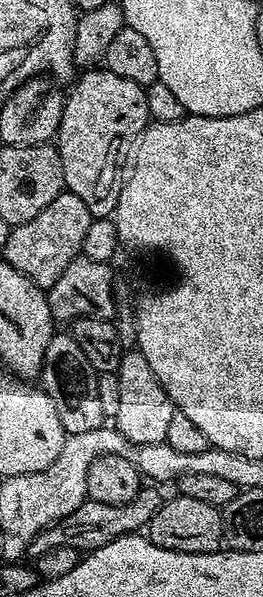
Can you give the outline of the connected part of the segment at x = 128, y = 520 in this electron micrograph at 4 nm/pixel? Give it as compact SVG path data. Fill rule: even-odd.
M152 485L141 486L140 492L134 497L134 501L126 501L126 505L102 505L98 501L87 498L74 513L62 517L54 525L42 529L34 541L30 541L26 555L29 560L35 561L42 557L42 553L50 553L50 549L74 549L81 553L91 553L94 549L108 547L110 541L118 541L118 537L132 537L143 532L149 521L158 513L162 502L162 495Z

